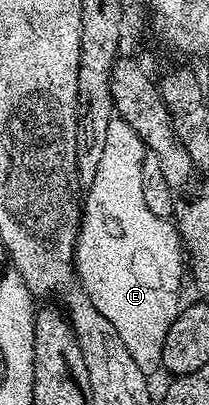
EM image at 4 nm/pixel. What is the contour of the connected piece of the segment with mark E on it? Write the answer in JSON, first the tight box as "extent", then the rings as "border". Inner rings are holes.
{"extent":[75,119,186,375],"border":[[[113,119],[106,129],[106,141],[102,150],[101,162],[92,185],[87,186],[82,201],[80,235],[76,238],[75,266],[78,281],[89,299],[94,303],[118,331],[126,351],[138,363],[144,374],[152,375],[161,368],[162,343],[168,337],[168,329],[176,319],[181,308],[180,276],[186,273],[186,265],[180,262],[182,242],[176,226],[167,217],[154,215],[146,207],[146,198],[142,195],[142,167],[144,166],[144,140],[119,119]]]}

